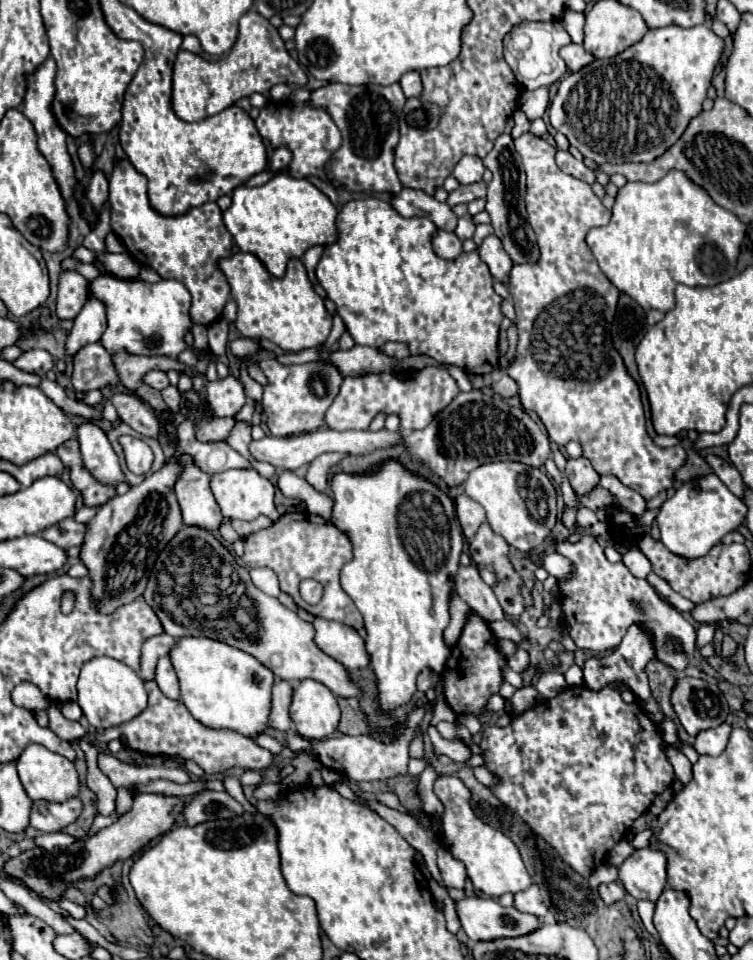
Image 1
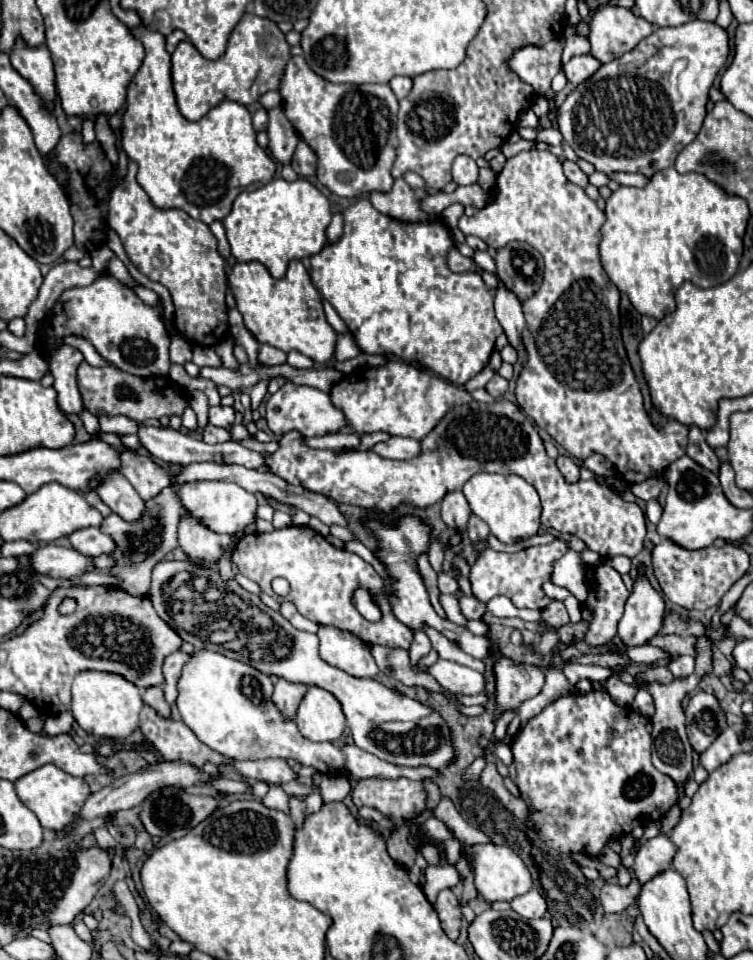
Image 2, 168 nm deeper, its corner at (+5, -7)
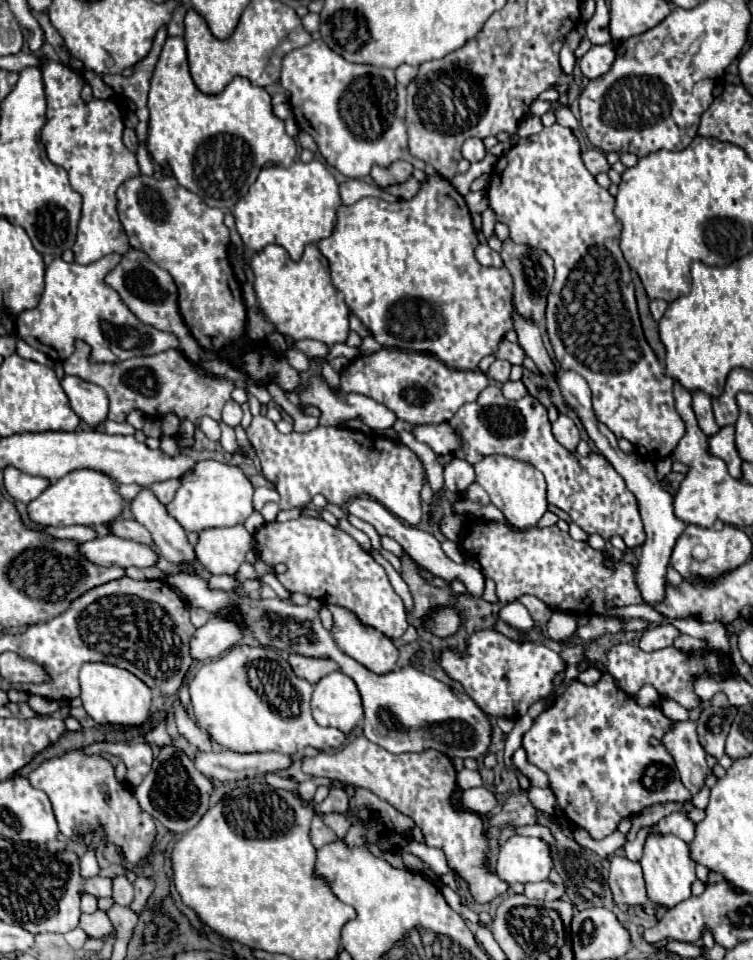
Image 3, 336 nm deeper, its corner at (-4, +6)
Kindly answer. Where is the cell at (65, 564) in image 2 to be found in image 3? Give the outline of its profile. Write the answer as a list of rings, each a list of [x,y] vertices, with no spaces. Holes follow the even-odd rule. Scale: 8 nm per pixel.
[[[114,534],[80,544],[80,552],[98,566],[150,568],[158,562],[158,554],[150,546],[134,542],[134,540],[118,538]]]

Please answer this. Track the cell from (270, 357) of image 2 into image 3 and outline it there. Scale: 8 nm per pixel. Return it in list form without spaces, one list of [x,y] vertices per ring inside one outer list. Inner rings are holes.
[[[300,340],[300,342],[296,342],[294,344],[294,348],[296,350],[300,350],[300,352],[304,352],[306,356],[326,356],[328,354],[328,346],[326,344],[320,344],[318,340]]]

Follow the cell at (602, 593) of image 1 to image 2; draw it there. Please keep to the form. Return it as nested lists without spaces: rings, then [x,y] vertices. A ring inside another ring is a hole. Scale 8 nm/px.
[[[607,565],[593,567],[589,597],[587,597],[585,605],[581,605],[581,617],[583,617],[583,621],[589,623],[583,641],[589,647],[605,647],[617,635],[617,623],[623,617],[623,607],[627,603],[627,597],[629,597],[629,591],[627,591],[621,575],[613,567],[607,567]]]

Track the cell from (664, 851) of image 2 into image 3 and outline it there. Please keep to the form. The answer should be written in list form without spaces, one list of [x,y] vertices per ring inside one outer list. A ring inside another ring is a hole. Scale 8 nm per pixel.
[[[686,810],[672,812],[670,816],[662,818],[662,820],[656,824],[656,830],[658,830],[660,834],[674,834],[674,836],[682,838],[684,842],[692,842],[692,840],[694,840],[694,828],[696,828],[696,824],[688,818]]]

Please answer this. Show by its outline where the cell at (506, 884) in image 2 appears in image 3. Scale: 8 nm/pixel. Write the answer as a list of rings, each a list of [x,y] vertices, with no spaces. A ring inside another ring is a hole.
[[[518,834],[502,844],[496,862],[496,874],[510,886],[516,882],[542,882],[552,868],[554,862],[548,842]]]

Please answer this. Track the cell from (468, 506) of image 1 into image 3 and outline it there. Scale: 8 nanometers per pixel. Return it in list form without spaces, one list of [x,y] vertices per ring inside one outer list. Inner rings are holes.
[[[452,458],[444,466],[444,484],[454,494],[464,494],[464,490],[474,482],[474,468],[466,460]]]

